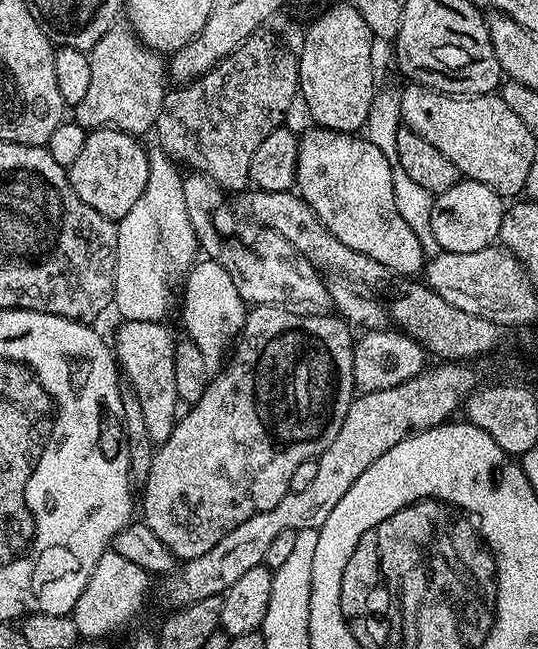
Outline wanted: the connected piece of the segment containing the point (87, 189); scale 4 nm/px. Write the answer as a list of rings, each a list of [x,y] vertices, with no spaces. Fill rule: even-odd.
[[[117,128],[91,129],[82,155],[68,168],[68,181],[74,194],[108,220],[118,222],[130,214],[134,202],[138,202],[146,190],[148,177],[148,154],[145,145],[140,143],[137,137]]]

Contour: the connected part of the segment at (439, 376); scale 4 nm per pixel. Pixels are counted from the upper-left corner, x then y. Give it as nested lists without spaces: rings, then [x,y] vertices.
[[[440,362],[435,366],[437,368],[425,367],[417,376],[398,386],[357,395],[350,410],[346,410],[338,438],[334,438],[334,442],[330,442],[328,449],[318,458],[318,471],[310,486],[297,492],[289,490],[278,506],[254,513],[242,522],[242,526],[234,526],[234,530],[230,530],[226,538],[214,546],[214,550],[206,550],[206,554],[187,561],[167,581],[168,596],[176,606],[187,606],[211,596],[223,596],[242,574],[264,564],[270,541],[277,534],[282,534],[282,530],[298,533],[307,528],[320,529],[326,518],[330,518],[330,510],[342,502],[346,490],[350,490],[350,486],[354,486],[354,482],[358,482],[358,478],[362,478],[362,474],[366,474],[366,470],[370,470],[370,466],[374,466],[386,450],[394,450],[398,442],[451,421],[455,417],[452,415],[459,408],[461,411],[468,397],[477,391],[476,372],[472,369],[475,367],[468,362]]]

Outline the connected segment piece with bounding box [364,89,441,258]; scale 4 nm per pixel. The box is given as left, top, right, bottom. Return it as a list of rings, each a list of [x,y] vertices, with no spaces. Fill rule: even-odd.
[[[384,89],[377,93],[374,102],[371,104],[370,114],[364,127],[365,137],[372,141],[374,146],[378,146],[386,155],[387,161],[391,163],[392,181],[394,182],[395,201],[398,204],[399,213],[402,218],[410,224],[418,240],[422,244],[425,257],[431,258],[441,251],[437,239],[433,234],[433,202],[435,197],[428,190],[423,189],[418,182],[413,181],[406,170],[403,169],[398,156],[398,130],[402,127],[401,100],[397,91]]]

